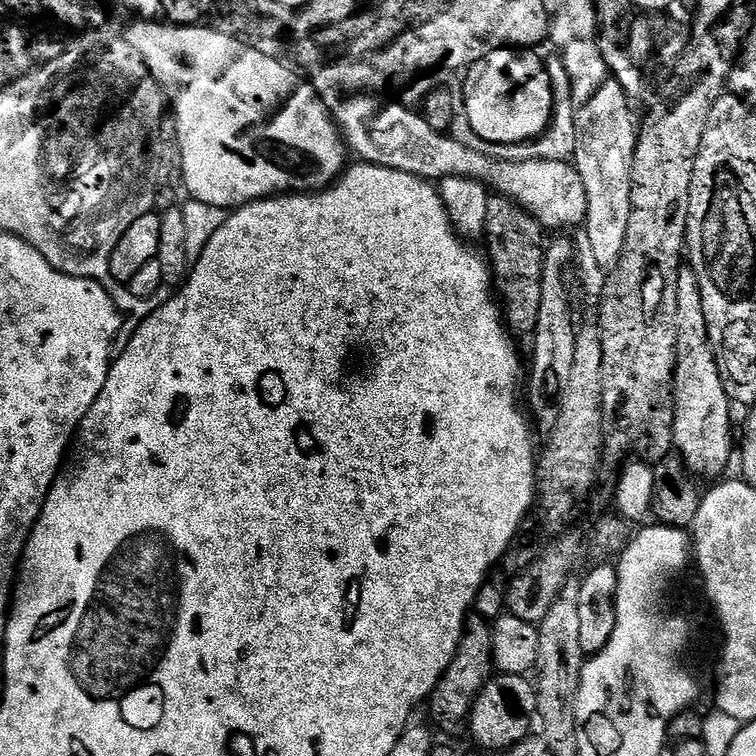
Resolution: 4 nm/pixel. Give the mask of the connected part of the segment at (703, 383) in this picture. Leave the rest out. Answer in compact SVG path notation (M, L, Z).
M681 267L678 274L678 354L676 355L676 377L674 378L674 448L683 458L689 471L715 481L723 477L728 463L732 460L732 408L724 389L725 373L721 361L711 346L707 334L705 315L702 310L702 291L699 289L698 278L692 267Z

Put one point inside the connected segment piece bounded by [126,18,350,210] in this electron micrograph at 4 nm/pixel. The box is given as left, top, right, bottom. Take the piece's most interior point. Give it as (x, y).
(248, 128)

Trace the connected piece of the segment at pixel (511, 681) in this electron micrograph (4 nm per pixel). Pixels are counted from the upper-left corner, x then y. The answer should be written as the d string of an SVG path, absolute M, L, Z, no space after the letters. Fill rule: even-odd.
M497 675L488 681L478 694L474 702L472 712L468 715L467 731L472 731L472 740L476 744L481 744L484 748L501 748L507 750L513 748L518 742L528 739L534 728L536 715L536 685L528 676L505 676Z

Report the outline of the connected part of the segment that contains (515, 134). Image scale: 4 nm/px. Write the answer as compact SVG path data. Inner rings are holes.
M504 47L467 69L464 94L470 126L486 142L521 143L547 130L553 114L551 80L545 61L535 54L532 50Z

